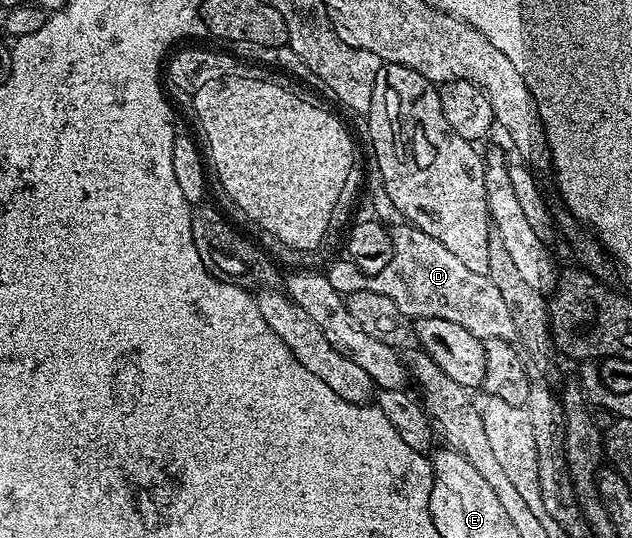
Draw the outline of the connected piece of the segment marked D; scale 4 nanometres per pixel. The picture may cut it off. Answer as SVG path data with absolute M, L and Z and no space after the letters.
M411 224L392 226L392 255L382 272L371 275L370 288L382 296L390 296L405 319L441 318L462 324L466 332L474 332L481 340L493 338L512 342L516 338L514 319L502 301L502 292L494 288L487 274L470 272L450 248L438 244L426 232Z

